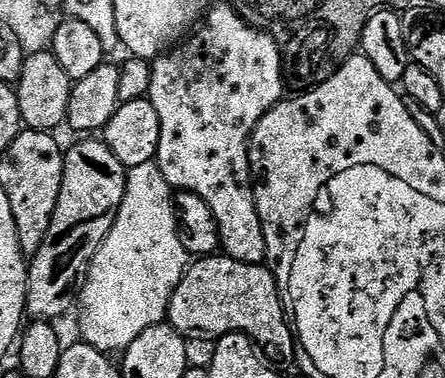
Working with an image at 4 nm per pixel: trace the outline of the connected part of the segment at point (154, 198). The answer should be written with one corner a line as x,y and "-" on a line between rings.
155,161
141,163
127,174
127,190
117,219
93,255
82,282
77,297
80,338
108,355
122,354
137,335
167,321
171,296
188,268
189,255
181,247
173,190

